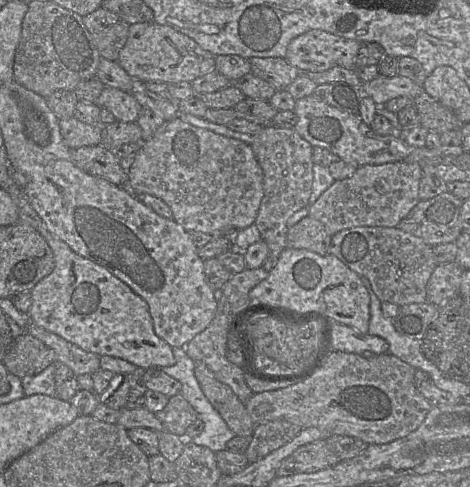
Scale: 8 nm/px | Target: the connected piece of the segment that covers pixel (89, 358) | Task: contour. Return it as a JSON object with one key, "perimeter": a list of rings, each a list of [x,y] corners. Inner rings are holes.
{"perimeter":[[[28,323],[25,333],[31,334],[51,348],[56,354],[56,362],[68,366],[76,375],[92,375],[100,369],[99,355],[84,351],[34,323]]]}

